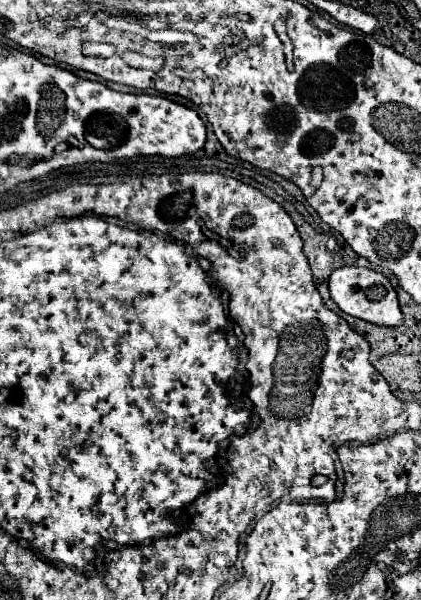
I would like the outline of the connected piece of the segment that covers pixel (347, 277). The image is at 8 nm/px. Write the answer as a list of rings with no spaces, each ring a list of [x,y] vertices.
[[[344,265],[344,267],[332,271],[332,275],[328,279],[328,287],[330,287],[332,301],[340,307],[340,311],[344,311],[352,317],[364,319],[364,321],[374,323],[374,325],[390,325],[390,327],[402,323],[402,311],[398,307],[396,291],[390,285],[388,277],[378,273],[378,271],[372,271],[366,267]]]

